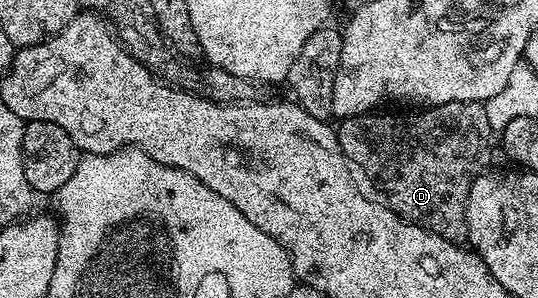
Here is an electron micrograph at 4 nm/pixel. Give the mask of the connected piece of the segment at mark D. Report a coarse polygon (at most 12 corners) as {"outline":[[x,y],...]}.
{"outline":[[479,103],[340,120],[394,213],[467,241],[493,130]]}

